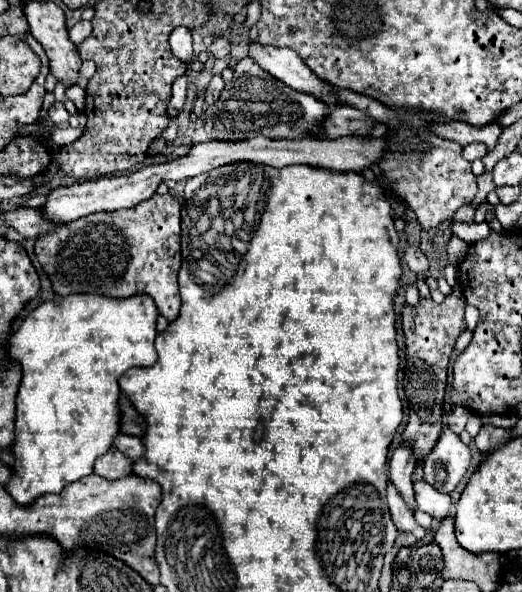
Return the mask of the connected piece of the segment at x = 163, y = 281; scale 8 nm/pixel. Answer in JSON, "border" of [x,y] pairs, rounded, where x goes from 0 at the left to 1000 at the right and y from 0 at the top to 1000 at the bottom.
{"border":[[[297,328],[293,334],[247,351],[247,355],[220,355],[220,358],[193,358],[193,361],[170,361],[170,368],[151,368],[148,375],[132,375],[132,382],[117,382],[105,385],[82,399],[71,402],[67,409],[67,432],[75,439],[75,446],[82,449],[86,463],[98,473],[98,486],[105,497],[113,500],[132,500],[132,497],[190,497],[190,500],[209,500],[209,503],[247,503],[247,500],[262,500],[262,497],[285,497],[297,507],[297,517],[305,524],[308,534],[316,534],[324,544],[331,544],[343,534],[343,486],[339,486],[339,463],[343,463],[343,449],[347,449],[347,345],[339,341],[339,334],[331,334],[328,328]]]}

